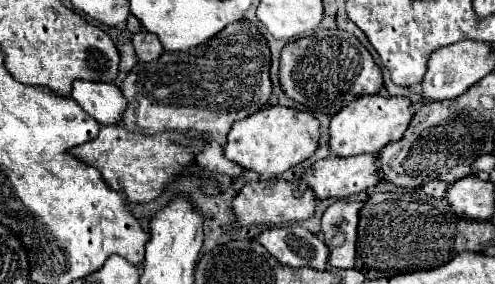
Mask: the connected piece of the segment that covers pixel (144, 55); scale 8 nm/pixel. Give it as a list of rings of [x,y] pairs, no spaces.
[[[146,30],[134,34],[132,42],[134,42],[134,50],[136,50],[140,62],[152,62],[152,60],[156,60],[156,58],[162,54],[162,50],[164,50],[162,44],[160,44],[160,40],[158,40],[158,36],[152,34],[152,32],[146,32]]]

